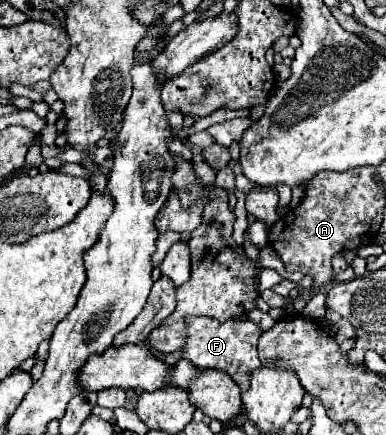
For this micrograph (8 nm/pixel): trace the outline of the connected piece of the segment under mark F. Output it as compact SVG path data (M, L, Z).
M187 317L187 329L189 337L185 345L185 357L197 367L223 369L243 391L247 391L251 385L251 373L261 367L257 357L257 339L261 335L259 327L249 319L227 319L221 323L211 317Z

